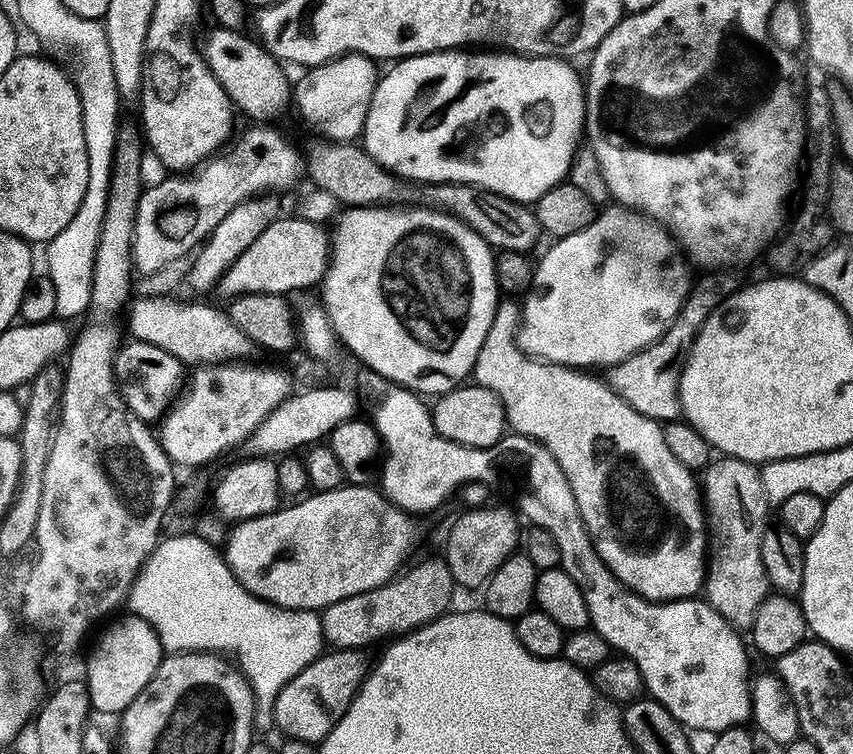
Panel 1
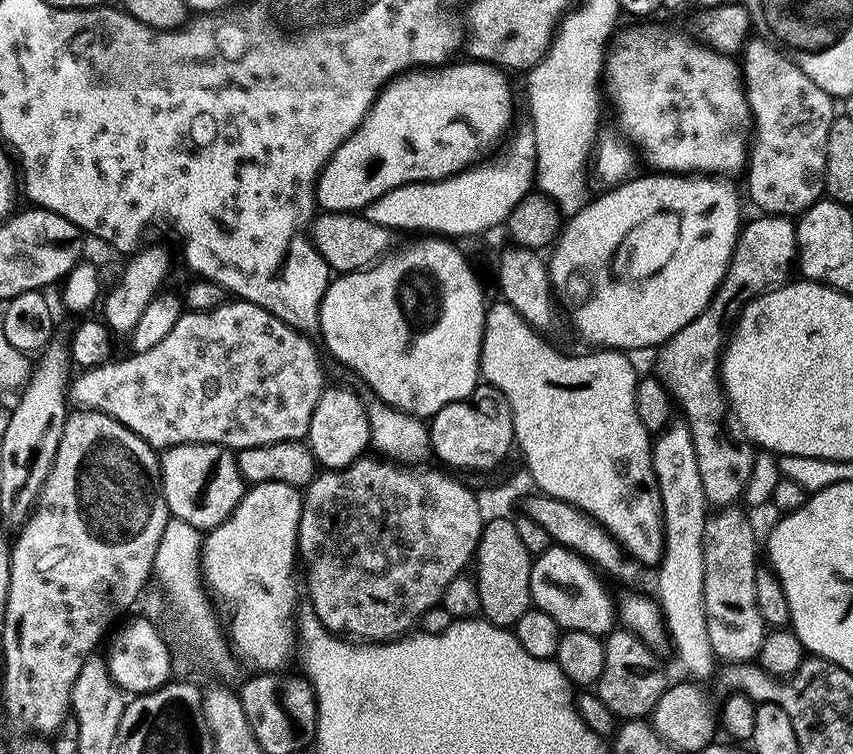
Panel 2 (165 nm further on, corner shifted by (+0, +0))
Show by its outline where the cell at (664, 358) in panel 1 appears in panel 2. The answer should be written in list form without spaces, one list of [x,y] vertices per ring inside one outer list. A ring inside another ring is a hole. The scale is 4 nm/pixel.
[[[756,214],[749,224],[747,221],[741,227],[726,274],[706,310],[702,310],[694,322],[686,322],[686,326],[682,326],[682,330],[678,330],[678,334],[671,336],[665,344],[659,345],[655,353],[655,371],[660,381],[668,387],[675,407],[684,411],[682,420],[688,425],[690,438],[694,442],[698,474],[702,474],[702,490],[709,505],[716,510],[739,501],[736,499],[747,490],[752,480],[758,455],[752,441],[736,420],[728,397],[724,395],[724,385],[720,383],[720,358],[726,343],[724,323],[728,315],[730,320],[734,309],[741,302],[789,283],[791,276],[788,275],[792,270],[794,272],[796,263],[796,224],[793,219],[788,216]]]

